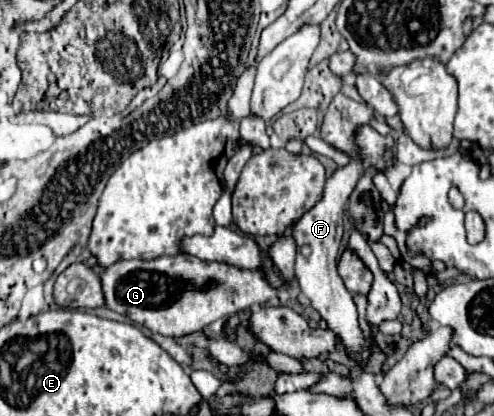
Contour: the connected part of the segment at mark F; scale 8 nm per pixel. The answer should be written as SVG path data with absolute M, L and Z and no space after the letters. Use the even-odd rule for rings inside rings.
M364 124L364 126L358 126L354 132L354 146L356 146L356 154L350 156L350 162L346 166L336 168L332 172L332 176L326 178L322 198L308 212L304 212L304 216L294 224L294 240L298 246L296 280L300 282L302 294L306 296L310 306L314 310L318 310L320 316L328 322L328 326L338 334L338 338L346 346L348 354L358 362L362 344L364 344L362 330L358 326L358 312L356 312L352 294L346 290L342 278L336 272L338 250L340 250L340 240L342 240L342 214L344 214L344 206L346 206L352 190L356 188L356 182L360 180L360 176L374 164L382 162L386 148L392 146L392 136L378 134L372 126ZM304 248L308 248L306 254L302 252Z

